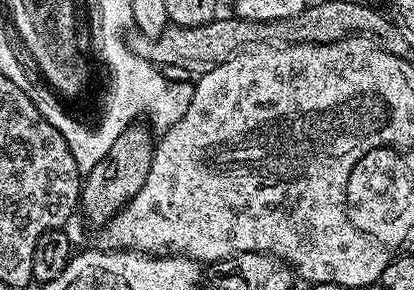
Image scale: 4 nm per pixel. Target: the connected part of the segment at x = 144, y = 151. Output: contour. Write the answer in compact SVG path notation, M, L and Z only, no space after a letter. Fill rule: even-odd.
M130 123L120 138L112 142L112 150L96 162L91 172L85 173L80 193L80 216L82 212L88 223L101 226L126 207L129 200L136 198L136 194L140 194L140 186L144 186L144 178L148 178L148 170L152 170L155 145L155 133L145 123Z

